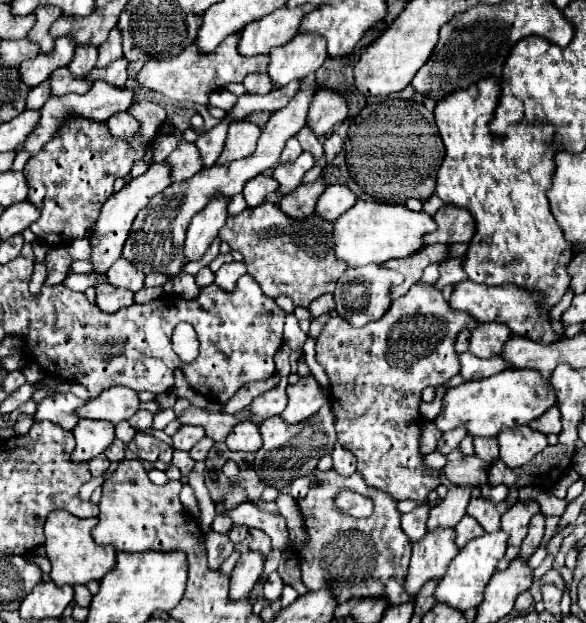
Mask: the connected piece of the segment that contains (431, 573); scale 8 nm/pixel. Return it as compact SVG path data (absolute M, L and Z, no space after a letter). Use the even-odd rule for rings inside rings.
M437 527L435 531L429 531L419 543L413 545L405 589L411 595L417 595L425 581L441 579L457 553L459 549L455 545L455 529Z

